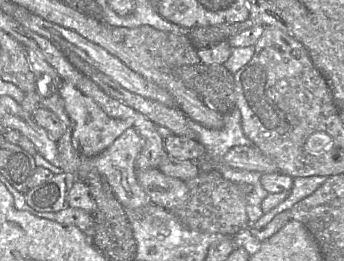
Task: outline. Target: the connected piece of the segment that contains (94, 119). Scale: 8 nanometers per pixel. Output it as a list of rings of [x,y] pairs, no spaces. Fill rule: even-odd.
[[[62,81],[60,95],[75,129],[82,156],[97,156],[134,126],[133,119],[109,117],[92,98],[69,82]]]

